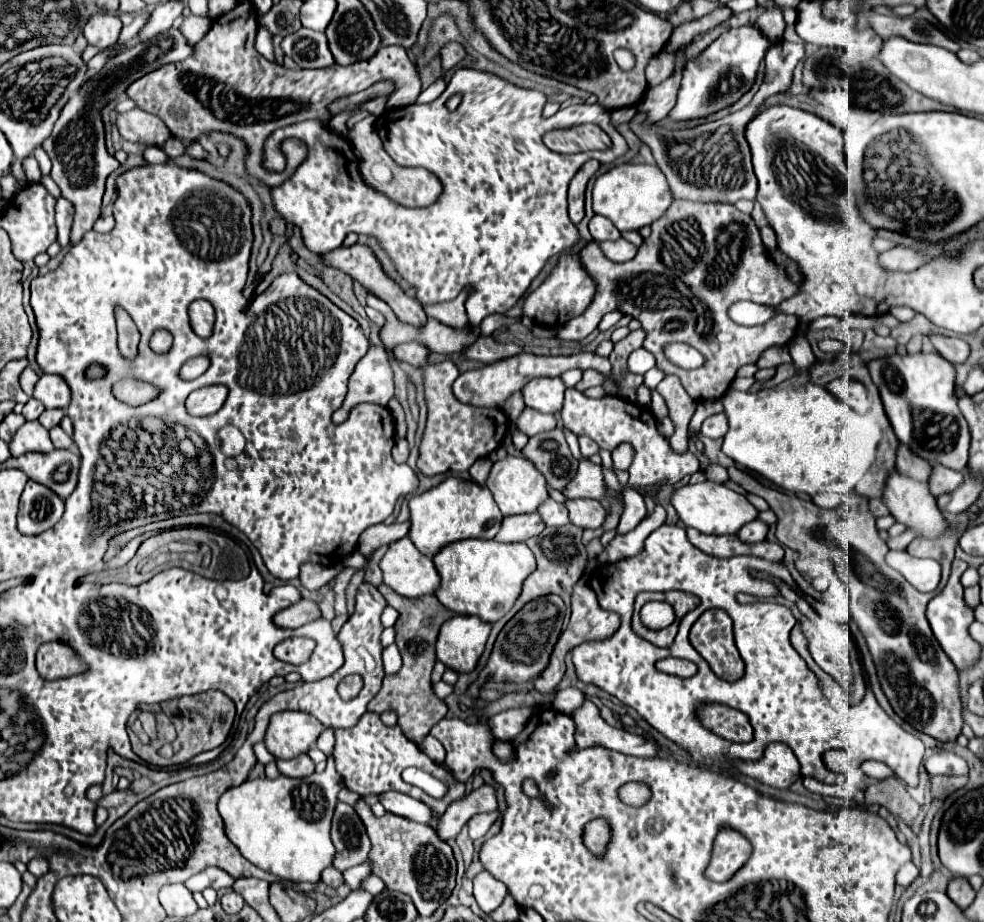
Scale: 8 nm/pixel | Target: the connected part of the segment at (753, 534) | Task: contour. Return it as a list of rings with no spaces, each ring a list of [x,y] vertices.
[[[755,519],[755,521],[747,523],[745,527],[741,527],[739,533],[737,533],[737,537],[741,541],[745,541],[745,543],[757,543],[757,541],[763,541],[765,539],[767,529],[769,529],[767,523],[763,523],[761,519]]]

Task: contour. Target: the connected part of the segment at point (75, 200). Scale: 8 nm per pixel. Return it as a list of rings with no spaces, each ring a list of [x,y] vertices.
[[[171,27],[165,33],[159,33],[157,37],[143,41],[113,59],[107,61],[107,65],[95,73],[91,79],[87,79],[87,85],[81,85],[81,89],[69,99],[69,103],[63,107],[51,137],[43,141],[43,149],[47,151],[49,159],[53,161],[51,177],[59,185],[63,197],[73,205],[75,217],[73,217],[73,229],[71,229],[71,243],[77,243],[87,231],[93,229],[93,223],[99,219],[101,213],[101,199],[105,193],[105,179],[111,171],[119,167],[113,155],[105,149],[105,131],[99,117],[99,109],[105,107],[107,101],[121,95],[127,85],[131,85],[135,79],[151,73],[153,69],[159,69],[167,63],[177,63],[187,59],[195,53],[195,47],[183,37],[183,33],[177,27]]]

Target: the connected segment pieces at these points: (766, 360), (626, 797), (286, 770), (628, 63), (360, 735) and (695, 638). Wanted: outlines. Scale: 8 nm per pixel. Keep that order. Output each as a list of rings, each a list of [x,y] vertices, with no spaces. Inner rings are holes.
[[[774,346],[765,350],[760,358],[758,359],[756,365],[758,368],[769,368],[777,367],[783,363],[791,363],[792,358],[789,354],[789,349],[787,346]]]
[[[627,783],[619,789],[619,797],[623,803],[627,805],[633,805],[633,807],[639,807],[647,801],[647,787],[641,785],[641,783]]]
[[[299,755],[289,761],[277,761],[277,767],[287,777],[309,777],[315,771],[315,763],[309,759],[309,755]]]
[[[617,49],[615,51],[615,61],[619,63],[619,67],[621,69],[631,69],[633,65],[635,65],[635,57],[633,57],[633,53],[629,51],[625,51],[625,49]]]
[[[365,713],[359,723],[351,729],[337,729],[335,733],[337,737],[337,743],[335,743],[335,751],[333,751],[333,757],[335,757],[335,769],[337,773],[341,775],[345,787],[355,793],[359,793],[361,797],[365,795],[376,794],[393,790],[401,791],[421,803],[425,803],[427,807],[431,807],[431,813],[433,813],[433,819],[429,821],[429,825],[437,831],[437,821],[439,817],[445,813],[447,805],[461,799],[465,795],[465,785],[463,783],[457,783],[451,773],[447,769],[443,769],[441,765],[433,763],[413,741],[409,741],[403,731],[399,729],[399,725],[395,727],[387,727],[383,725],[383,721],[379,719],[379,715],[375,713]],[[405,767],[417,767],[425,773],[433,773],[433,777],[439,777],[443,781],[447,781],[451,785],[451,789],[447,791],[447,795],[443,799],[433,799],[429,797],[427,793],[423,793],[421,789],[415,789],[413,785],[407,785],[403,779],[401,779],[401,771]]]
[[[709,609],[699,617],[691,631],[691,643],[717,677],[725,681],[743,677],[745,663],[733,641],[733,621],[723,609]]]

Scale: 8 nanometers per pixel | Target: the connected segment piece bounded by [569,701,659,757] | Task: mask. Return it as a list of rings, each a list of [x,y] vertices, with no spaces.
[[[585,701],[581,707],[569,713],[569,717],[575,721],[575,729],[577,729],[575,742],[578,749],[605,747],[611,751],[637,755],[637,757],[657,755],[657,749],[659,749],[657,743],[647,741],[641,735],[633,735],[625,729],[611,727],[601,719],[599,709],[591,701]]]

